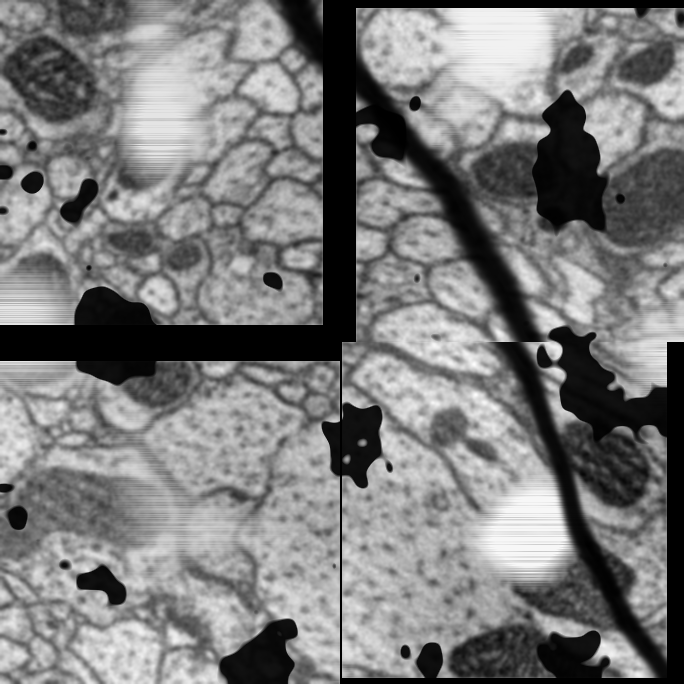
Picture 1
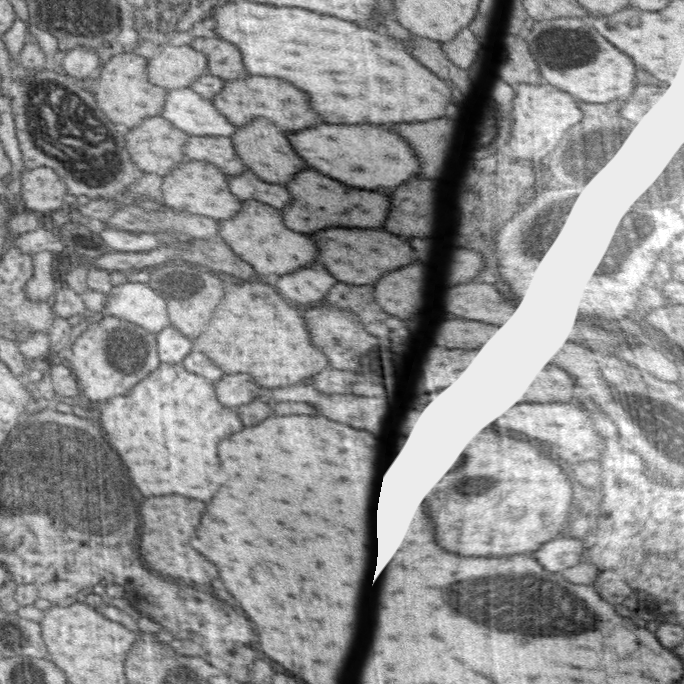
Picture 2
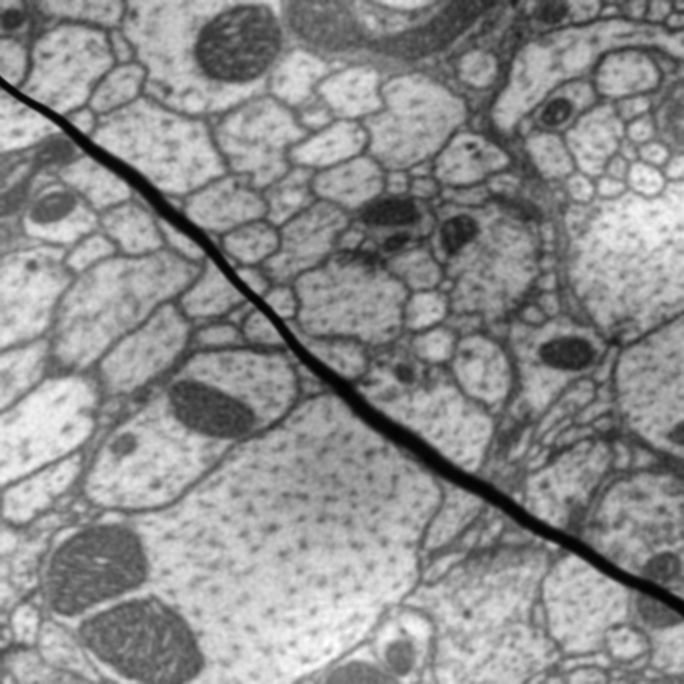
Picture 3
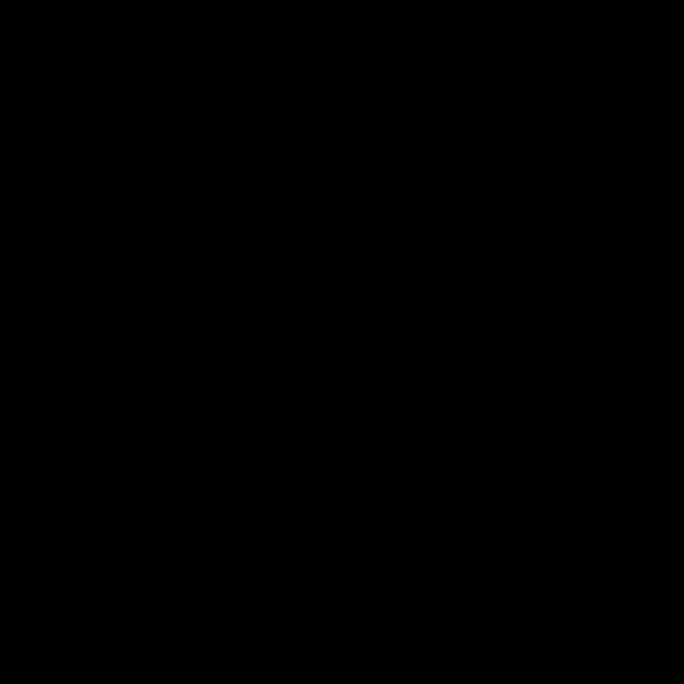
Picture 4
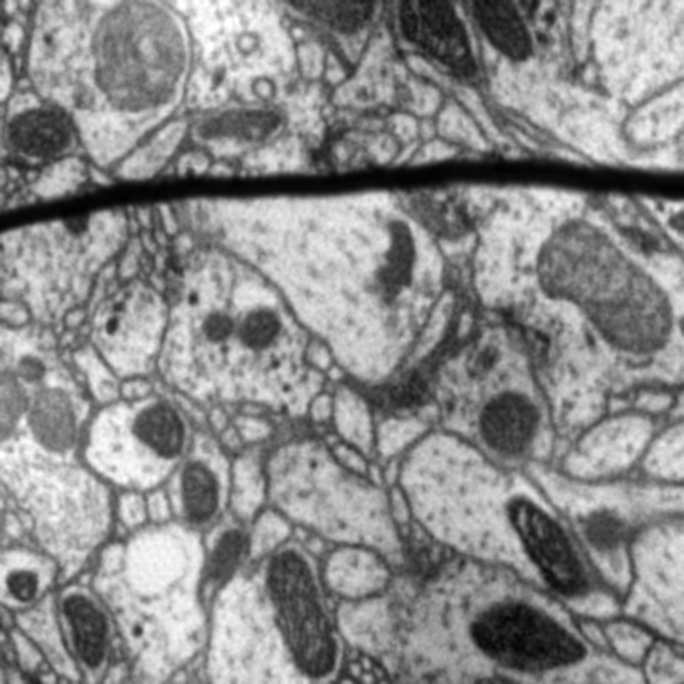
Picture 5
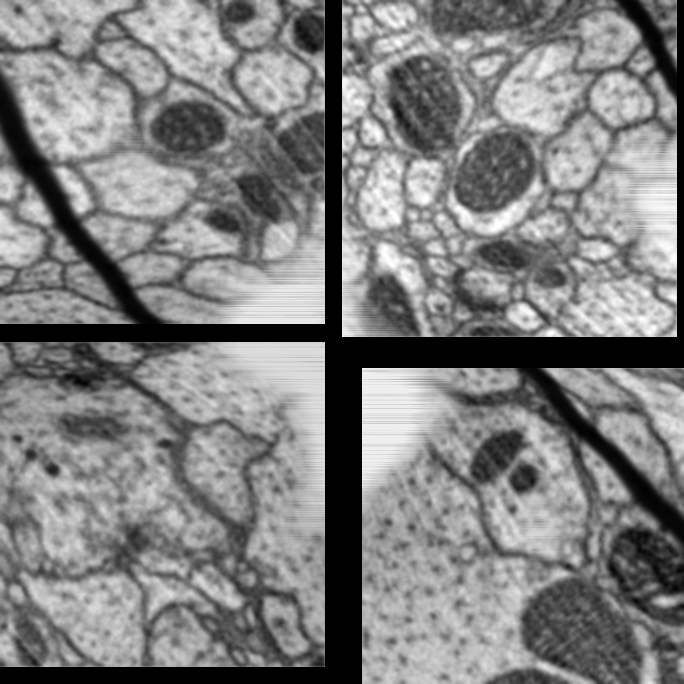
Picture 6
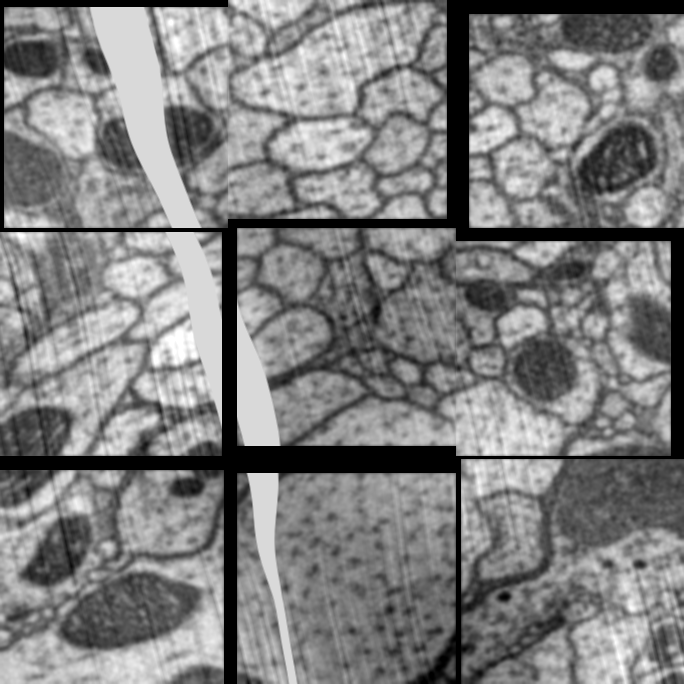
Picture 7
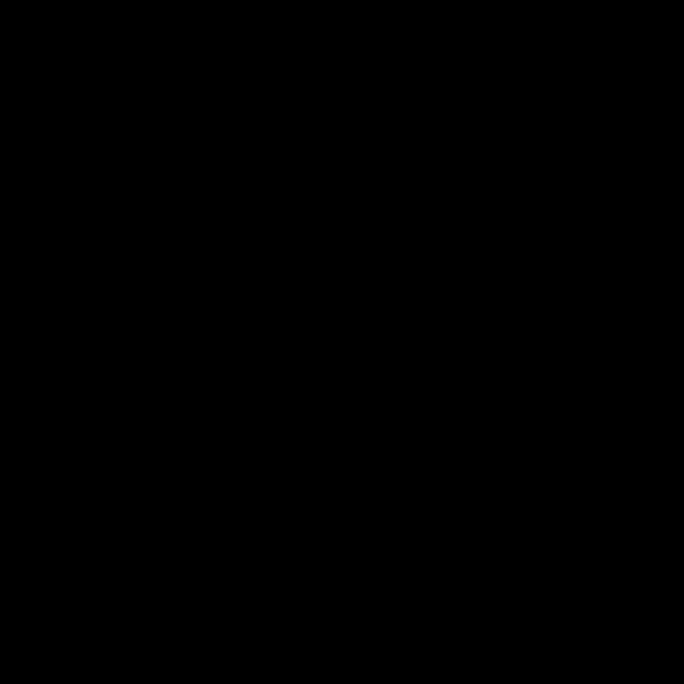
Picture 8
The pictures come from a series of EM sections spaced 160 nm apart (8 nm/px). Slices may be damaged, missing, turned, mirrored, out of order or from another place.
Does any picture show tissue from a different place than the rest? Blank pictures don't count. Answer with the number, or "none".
5

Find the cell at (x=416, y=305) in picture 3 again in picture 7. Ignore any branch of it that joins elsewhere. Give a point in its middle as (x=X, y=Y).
(x=524, y=323)

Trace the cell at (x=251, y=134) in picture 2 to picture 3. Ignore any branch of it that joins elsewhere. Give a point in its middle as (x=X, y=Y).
(x=223, y=205)

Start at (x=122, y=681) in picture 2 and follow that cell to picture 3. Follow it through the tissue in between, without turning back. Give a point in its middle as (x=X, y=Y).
(x=583, y=595)

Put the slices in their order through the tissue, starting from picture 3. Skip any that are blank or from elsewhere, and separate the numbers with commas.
3, 6, 1, 7, 2

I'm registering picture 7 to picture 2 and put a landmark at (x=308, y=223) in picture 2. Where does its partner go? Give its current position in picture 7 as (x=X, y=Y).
(x=383, y=208)

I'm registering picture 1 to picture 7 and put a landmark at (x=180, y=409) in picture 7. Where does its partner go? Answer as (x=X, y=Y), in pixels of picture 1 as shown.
(x=472, y=380)

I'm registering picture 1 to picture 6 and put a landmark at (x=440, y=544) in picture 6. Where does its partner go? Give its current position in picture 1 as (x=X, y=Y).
(x=418, y=495)

